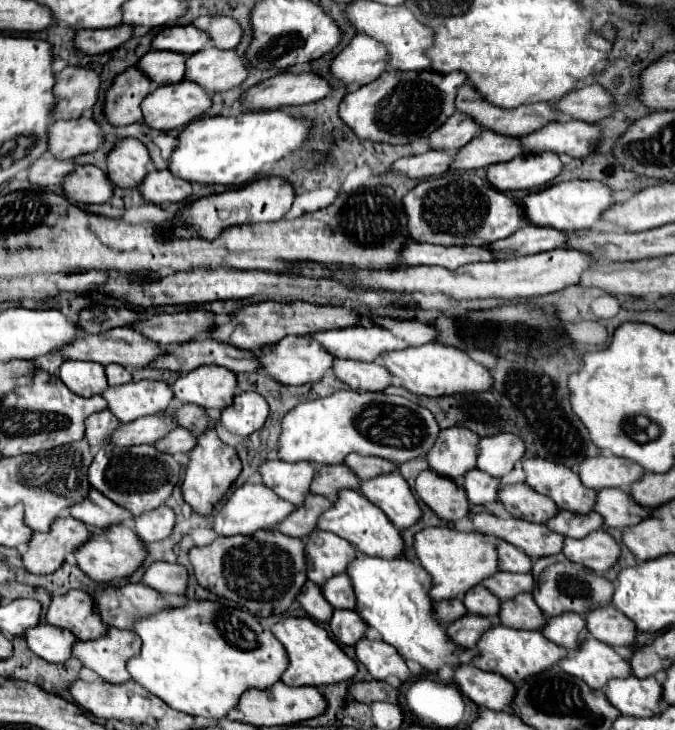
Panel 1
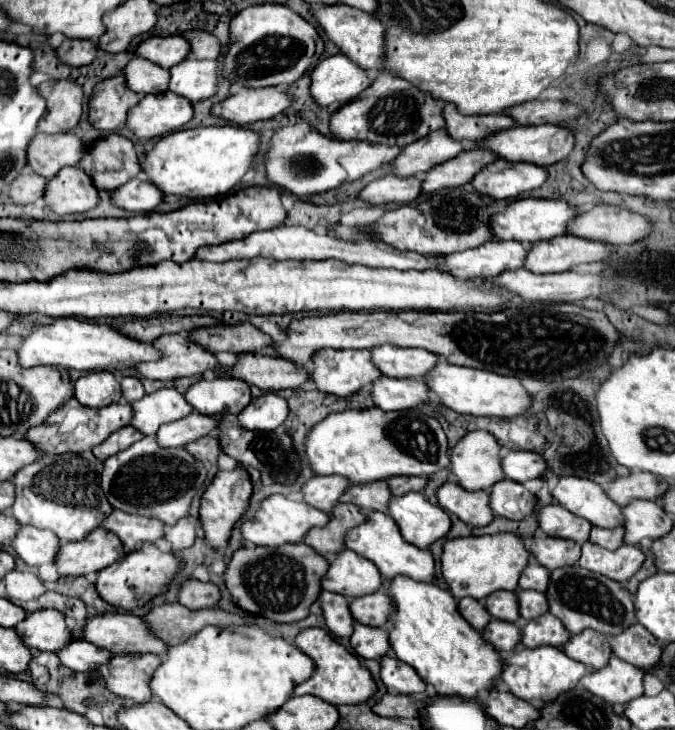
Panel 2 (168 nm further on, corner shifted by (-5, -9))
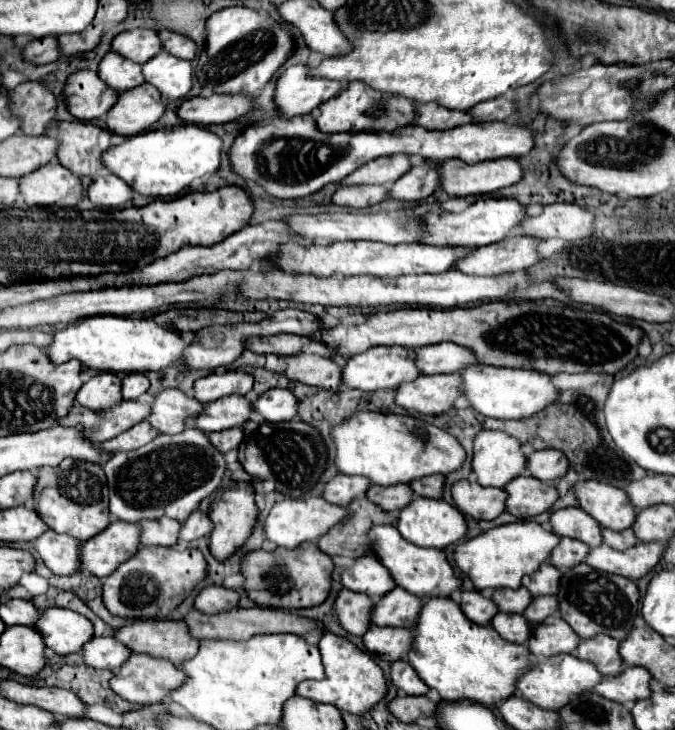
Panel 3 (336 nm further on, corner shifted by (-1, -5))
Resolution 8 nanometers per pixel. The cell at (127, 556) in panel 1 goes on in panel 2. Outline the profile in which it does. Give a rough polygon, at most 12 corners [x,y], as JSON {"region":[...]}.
{"region":[[141,544],[97,572],[97,594],[115,608],[157,596],[181,560]]}

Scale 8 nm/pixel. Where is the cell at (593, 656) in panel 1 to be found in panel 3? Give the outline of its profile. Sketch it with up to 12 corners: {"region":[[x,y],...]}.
{"region":[[627,666],[603,678],[595,692],[615,702],[651,696],[651,674]]}

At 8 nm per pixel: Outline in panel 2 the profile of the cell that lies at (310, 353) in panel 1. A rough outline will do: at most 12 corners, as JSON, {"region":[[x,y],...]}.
{"region":[[323,348],[309,380],[349,396],[377,380],[369,350]]}

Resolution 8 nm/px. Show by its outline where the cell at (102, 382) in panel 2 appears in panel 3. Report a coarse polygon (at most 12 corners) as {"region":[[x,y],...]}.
{"region":[[101,372],[81,386],[77,402],[105,410],[121,402],[121,380]]}

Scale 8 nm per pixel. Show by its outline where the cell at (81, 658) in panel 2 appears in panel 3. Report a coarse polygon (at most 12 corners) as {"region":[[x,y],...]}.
{"region":[[93,638],[85,664],[117,670],[131,656],[117,638]]}

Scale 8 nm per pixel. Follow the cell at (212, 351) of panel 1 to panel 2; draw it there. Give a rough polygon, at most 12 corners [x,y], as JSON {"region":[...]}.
{"region":[[237,354],[223,376],[271,392],[299,388],[305,368],[277,356]]}

